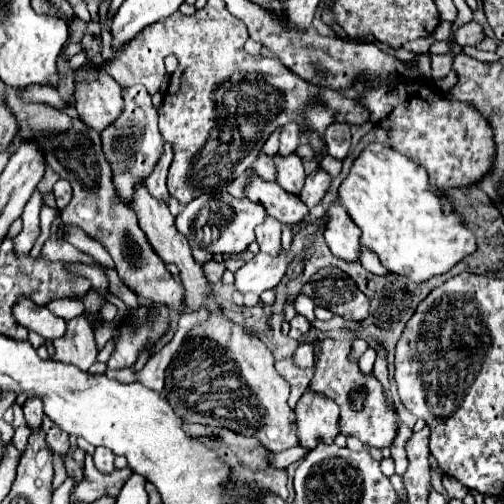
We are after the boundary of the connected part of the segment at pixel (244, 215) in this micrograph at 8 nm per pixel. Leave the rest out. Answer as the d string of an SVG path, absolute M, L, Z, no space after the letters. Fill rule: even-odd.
M229 192L219 194L201 194L193 202L189 202L183 212L177 216L177 230L189 240L193 248L207 250L211 254L239 254L247 250L247 246L255 240L255 226L265 220L267 212L263 206L243 198L237 200Z

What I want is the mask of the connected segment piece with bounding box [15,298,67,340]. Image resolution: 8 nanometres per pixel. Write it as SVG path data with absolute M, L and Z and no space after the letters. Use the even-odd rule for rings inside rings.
M27 298L15 304L15 318L25 328L41 334L47 340L63 338L63 334L67 332L67 322L63 318L57 318L45 306L37 306Z

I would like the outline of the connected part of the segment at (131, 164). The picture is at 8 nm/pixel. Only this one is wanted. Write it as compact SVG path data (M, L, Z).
M131 86L123 94L125 106L123 114L101 134L103 152L107 154L107 162L111 162L113 170L113 182L119 190L119 198L123 196L123 202L131 204L131 190L135 190L135 178L147 178L151 170L155 168L155 162L159 162L163 154L163 136L157 128L157 110L151 104L151 96L147 94L145 86Z

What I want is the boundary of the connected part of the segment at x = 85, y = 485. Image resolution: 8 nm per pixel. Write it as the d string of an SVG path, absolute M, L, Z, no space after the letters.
M88 453L85 454L85 466L87 466L84 472L85 479L75 488L77 498L85 500L85 502L93 502L105 494L117 498L117 494L121 492L127 478L133 474L129 468L123 468L123 470L117 470L111 474L101 474L93 466L93 457Z

